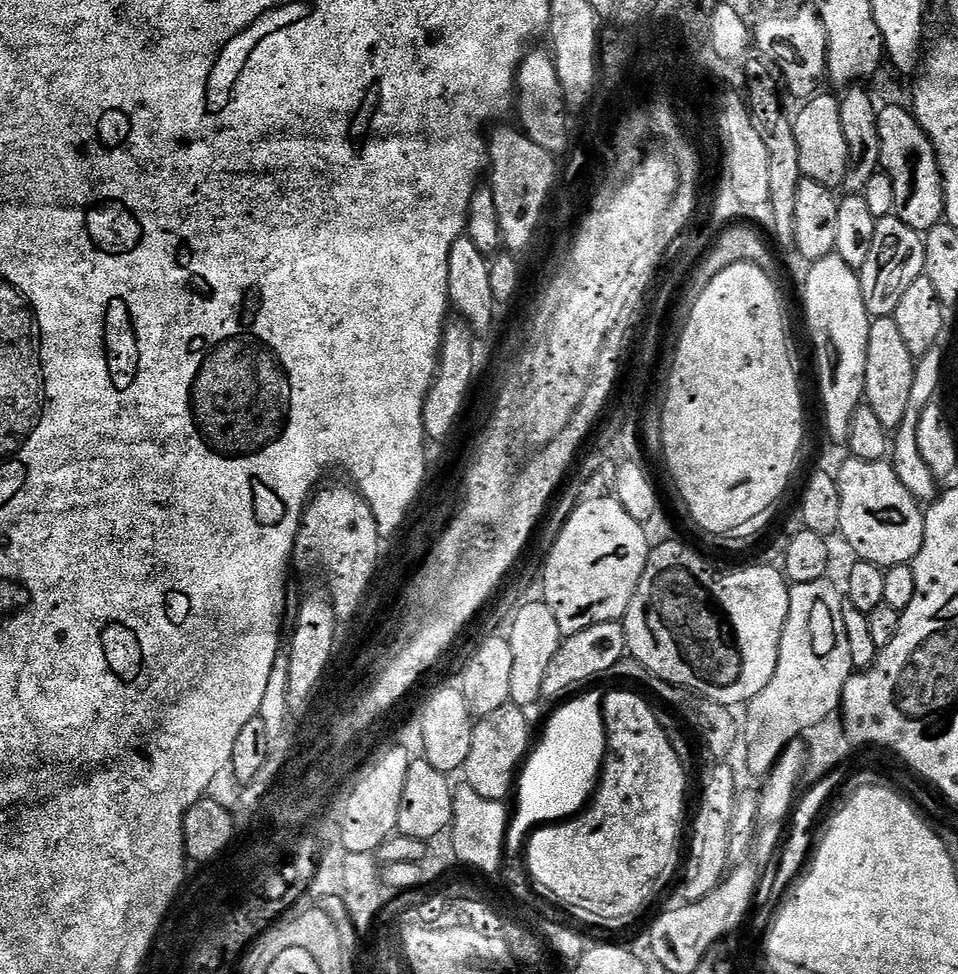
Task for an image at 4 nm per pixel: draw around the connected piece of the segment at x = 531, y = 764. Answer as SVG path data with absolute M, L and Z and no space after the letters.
M588 692L585 696L580 696L577 700L569 699L568 705L565 708L560 708L548 720L548 729L544 732L544 737L540 740L540 745L531 749L530 755L527 757L526 763L523 765L522 771L518 776L518 796L520 792L520 801L516 804L516 812L514 808L514 815L510 820L510 828L513 833L524 832L523 834L531 833L533 830L547 826L553 822L564 822L569 818L575 817L589 803L590 797L593 795L594 789L598 784L598 777L602 772L602 765L606 755L606 733L604 731L604 714L602 711L602 696L601 693Z

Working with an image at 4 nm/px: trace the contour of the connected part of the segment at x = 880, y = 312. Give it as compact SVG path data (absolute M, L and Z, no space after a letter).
M894 214L879 217L866 266L858 269L858 275L862 286L862 302L866 302L869 316L895 317L898 302L902 302L902 294L906 294L907 288L924 275L924 236L906 226Z

